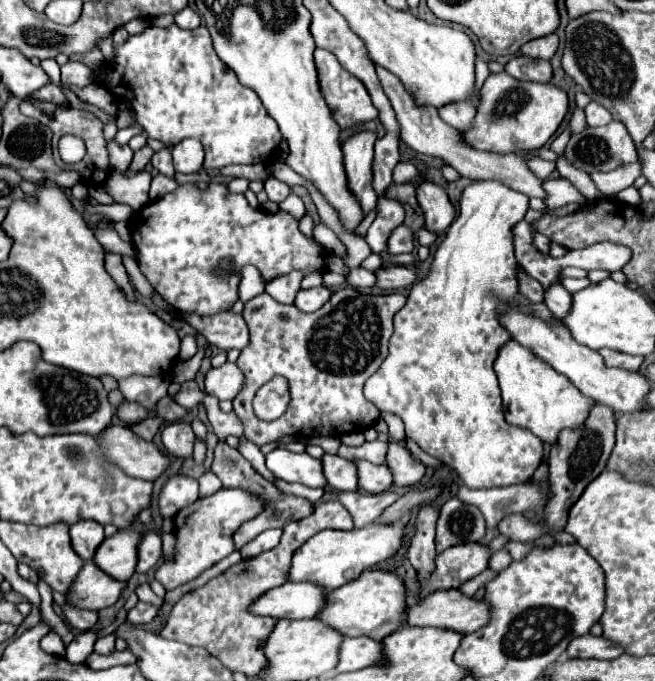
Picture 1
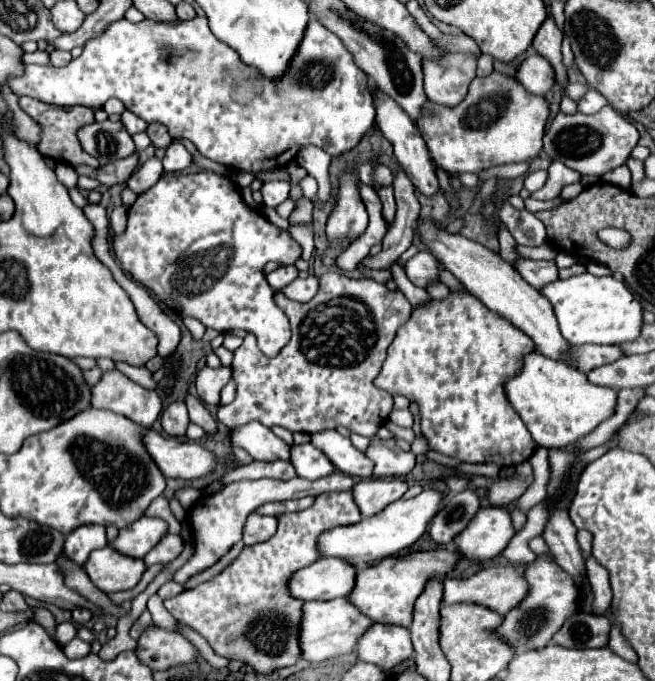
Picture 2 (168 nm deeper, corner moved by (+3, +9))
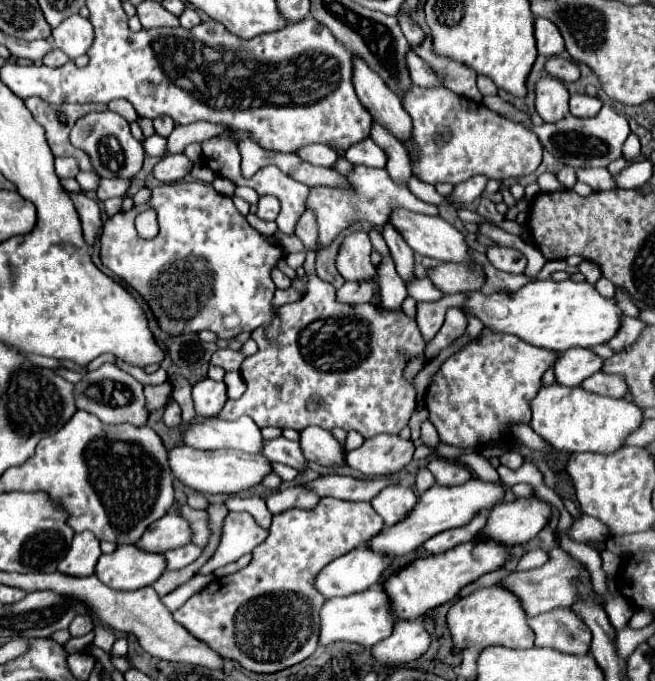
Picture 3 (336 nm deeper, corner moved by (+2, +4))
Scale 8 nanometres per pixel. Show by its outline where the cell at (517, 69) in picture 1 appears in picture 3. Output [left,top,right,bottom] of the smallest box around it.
[535,76,569,122]

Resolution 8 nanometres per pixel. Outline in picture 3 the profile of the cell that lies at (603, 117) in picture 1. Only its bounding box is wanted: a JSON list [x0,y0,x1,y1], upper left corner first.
[569,94,603,118]

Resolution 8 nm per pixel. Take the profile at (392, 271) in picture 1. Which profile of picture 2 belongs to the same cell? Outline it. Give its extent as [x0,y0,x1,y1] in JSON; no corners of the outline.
[406,251,440,289]

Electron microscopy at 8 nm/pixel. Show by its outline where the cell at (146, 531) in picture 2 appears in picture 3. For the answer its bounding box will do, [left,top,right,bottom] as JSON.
[135,514,191,552]

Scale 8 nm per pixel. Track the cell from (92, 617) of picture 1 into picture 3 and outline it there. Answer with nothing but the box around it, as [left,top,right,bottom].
[69,614,93,636]

